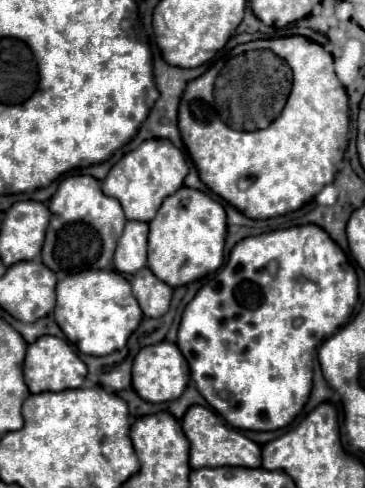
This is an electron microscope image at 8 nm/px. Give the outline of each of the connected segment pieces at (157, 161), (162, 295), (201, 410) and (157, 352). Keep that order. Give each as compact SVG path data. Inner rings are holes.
M149 139L127 153L121 161L117 161L105 181L101 181L101 187L105 195L115 197L121 203L127 219L147 223L153 219L153 215L157 215L157 209L161 207L165 197L173 195L173 191L183 185L187 173L189 167L183 153L169 139Z
M143 267L131 277L131 287L145 317L161 317L167 313L173 289L159 281L153 271L149 271L149 267Z
M193 405L181 419L183 431L191 443L191 459L189 465L193 469L199 467L223 467L223 465L233 465L233 467L261 467L261 447L241 435L237 429L229 427L213 409Z
M161 341L155 345L147 345L137 353L133 361L133 389L141 399L151 403L177 399L187 387L187 383L189 383L189 365L185 363L185 357L181 355L175 343Z

